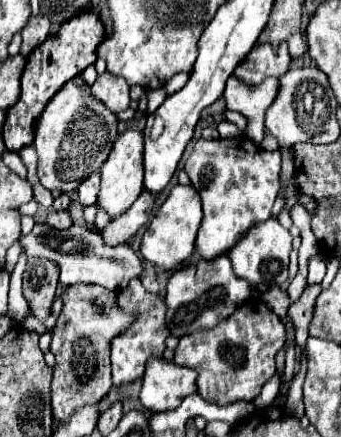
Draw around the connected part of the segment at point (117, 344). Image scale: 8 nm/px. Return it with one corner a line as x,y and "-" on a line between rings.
140,279
130,281
130,285
126,289
118,291
118,305
122,309
126,309
126,313
138,313
138,321
134,321
134,325
130,325
130,329
126,329
126,333
118,335
112,341
112,383
116,387
142,379
146,361
152,355
164,353
166,337
170,335
170,329
166,325
166,303
164,303
164,299
160,299
154,293
148,293
142,287

